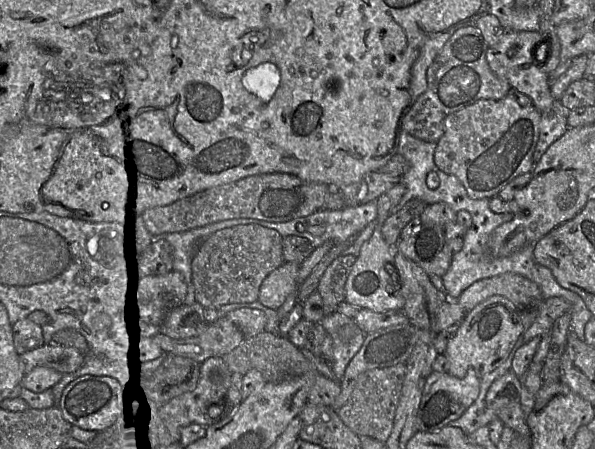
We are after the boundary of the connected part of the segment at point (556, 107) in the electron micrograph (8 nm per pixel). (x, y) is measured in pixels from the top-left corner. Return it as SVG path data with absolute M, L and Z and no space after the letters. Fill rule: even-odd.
M555 100L550 113L541 113L539 138L533 153L534 164L541 159L549 146L567 131L567 116L570 111L560 100Z

